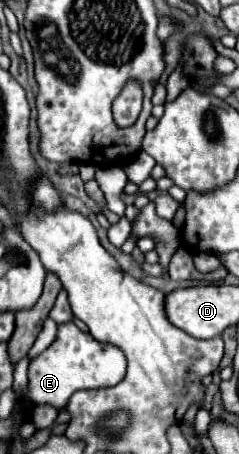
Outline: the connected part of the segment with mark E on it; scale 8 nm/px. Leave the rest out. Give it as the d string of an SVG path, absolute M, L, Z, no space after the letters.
M74 322L60 324L56 340L34 360L38 362L30 362L28 367L29 390L28 398L22 402L24 406L22 420L30 416L30 410L36 404L52 404L56 408L64 408L68 404L68 398L76 390L114 386L126 374L124 352L118 346L112 346L108 342L94 340L88 332L82 332Z

